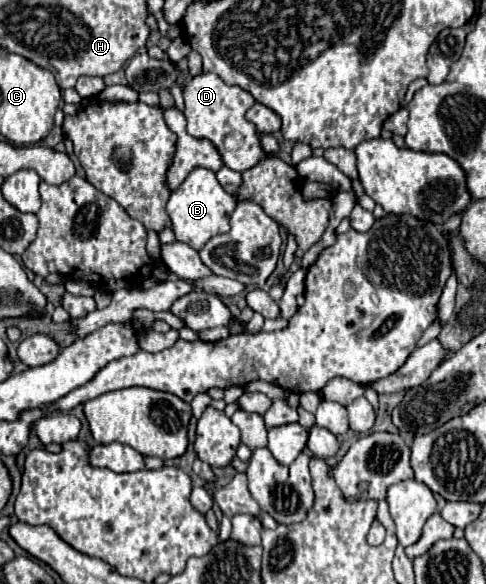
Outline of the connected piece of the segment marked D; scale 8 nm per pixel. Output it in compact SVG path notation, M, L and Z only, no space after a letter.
M210 72L198 74L184 84L184 116L188 120L188 134L198 140L212 142L224 166L236 172L244 172L264 158L256 126L244 118L246 110L252 108L254 104L256 100L252 98L250 92L242 90L236 84L230 86Z

